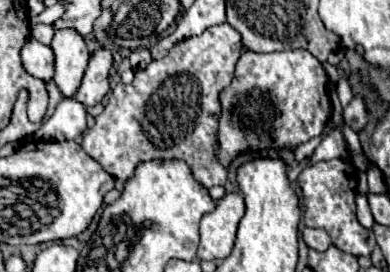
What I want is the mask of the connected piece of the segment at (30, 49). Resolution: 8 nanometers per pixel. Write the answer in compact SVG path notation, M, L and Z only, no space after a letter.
M28 37L20 51L22 67L32 77L38 77L42 81L52 79L54 75L54 53L48 45L38 43L34 37Z

